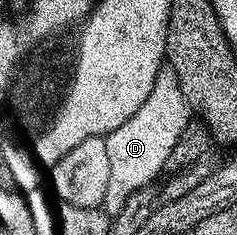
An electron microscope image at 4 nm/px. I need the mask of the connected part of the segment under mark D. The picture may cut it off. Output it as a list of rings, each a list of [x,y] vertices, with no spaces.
[[[163,64],[159,68],[159,76],[155,76],[155,88],[151,88],[151,96],[147,96],[147,100],[143,100],[139,112],[130,114],[127,120],[123,120],[115,128],[115,132],[104,135],[107,157],[109,157],[109,166],[111,167],[111,176],[107,180],[107,196],[103,196],[103,204],[100,207],[105,214],[109,216],[118,214],[123,208],[123,204],[127,204],[127,200],[131,200],[131,196],[135,196],[135,192],[139,192],[139,188],[154,185],[162,177],[167,164],[167,156],[171,156],[171,148],[175,148],[175,144],[179,144],[179,136],[183,136],[183,128],[187,128],[190,121],[191,111],[179,88],[179,76],[175,76],[175,68]]]

